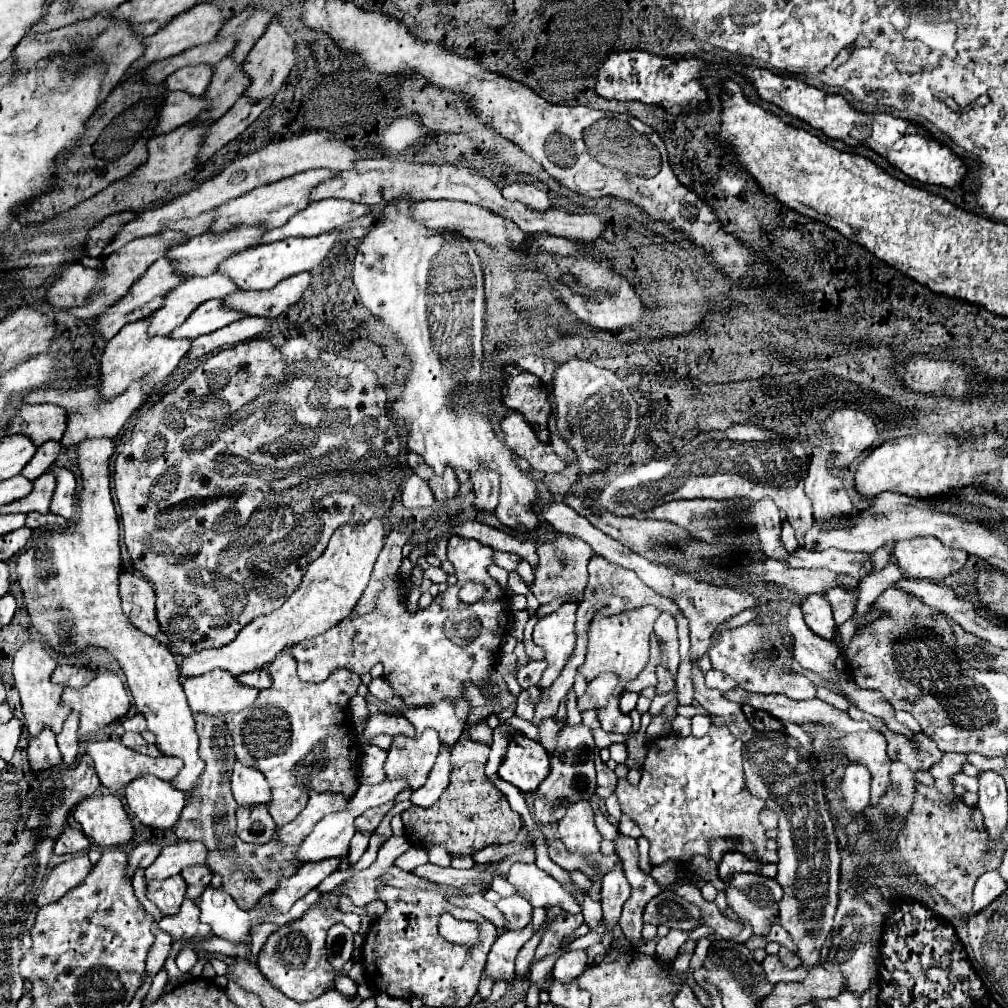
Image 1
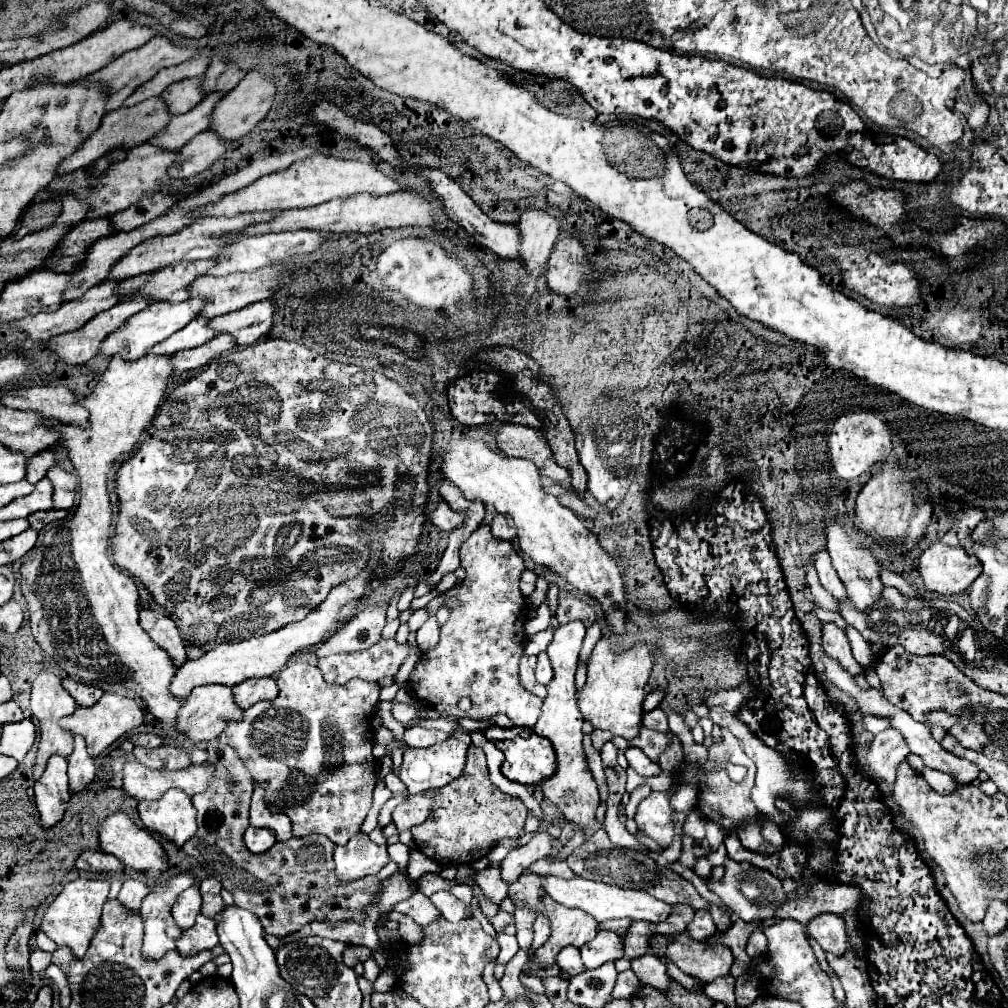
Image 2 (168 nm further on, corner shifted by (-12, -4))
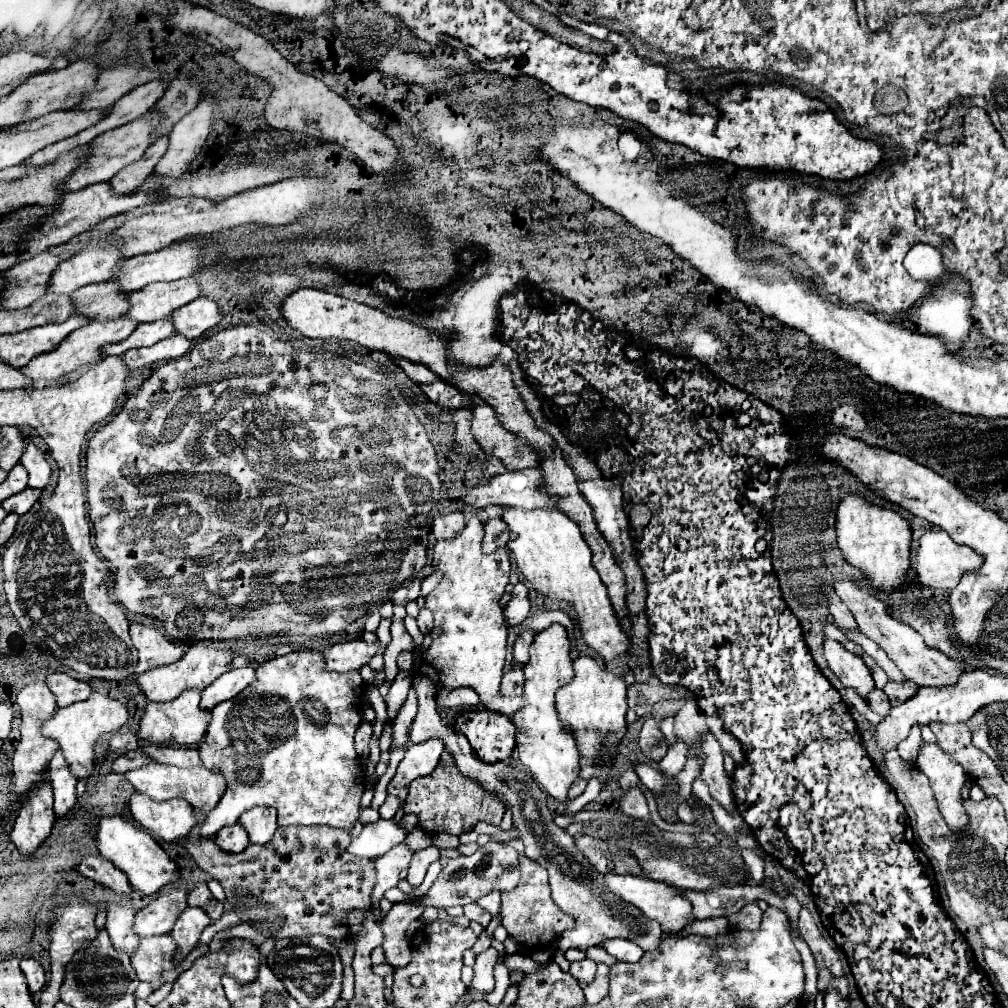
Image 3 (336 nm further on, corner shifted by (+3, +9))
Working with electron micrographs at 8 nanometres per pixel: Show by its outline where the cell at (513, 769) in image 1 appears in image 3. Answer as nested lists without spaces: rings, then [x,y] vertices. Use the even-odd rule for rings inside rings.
[[[466,710],[456,716],[452,728],[468,738],[484,762],[506,760],[516,748],[516,726],[508,716],[492,710]]]

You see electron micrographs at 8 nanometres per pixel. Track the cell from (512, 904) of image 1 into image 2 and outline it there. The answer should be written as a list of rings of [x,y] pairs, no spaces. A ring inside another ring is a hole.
[[[499,911],[493,917],[493,927],[495,927],[495,931],[503,931],[503,933],[509,933],[509,935],[515,935],[517,933],[515,917],[511,913],[507,913],[507,911]]]

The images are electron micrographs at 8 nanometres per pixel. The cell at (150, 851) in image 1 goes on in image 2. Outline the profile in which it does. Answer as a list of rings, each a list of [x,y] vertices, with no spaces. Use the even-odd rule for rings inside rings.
[[[129,879],[129,881],[125,881],[123,887],[121,887],[119,901],[121,901],[125,907],[129,907],[129,909],[139,909],[139,905],[141,905],[143,897],[147,895],[147,891],[149,891],[149,883]]]

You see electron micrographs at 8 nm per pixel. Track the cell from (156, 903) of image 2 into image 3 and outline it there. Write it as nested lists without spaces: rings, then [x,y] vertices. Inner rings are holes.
[[[170,934],[142,938],[136,954],[132,956],[132,966],[142,982],[150,982],[152,990],[158,990],[166,982],[174,982],[178,972],[172,964],[176,944]]]

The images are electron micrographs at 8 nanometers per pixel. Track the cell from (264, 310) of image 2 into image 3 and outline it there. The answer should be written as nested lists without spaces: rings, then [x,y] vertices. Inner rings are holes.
[[[196,298],[184,308],[178,308],[172,312],[172,324],[176,324],[176,334],[188,336],[188,340],[198,338],[204,330],[216,326],[222,320],[220,310],[216,308],[216,302],[208,298]]]

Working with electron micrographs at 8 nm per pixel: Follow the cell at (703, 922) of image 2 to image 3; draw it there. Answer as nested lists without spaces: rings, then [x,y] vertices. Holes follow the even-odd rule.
[[[606,874],[604,882],[614,894],[622,896],[626,902],[640,908],[648,918],[658,920],[660,926],[664,928],[664,934],[680,932],[684,926],[688,926],[688,924],[692,924],[696,920],[694,914],[692,914],[692,904],[686,898],[682,898],[680,890],[674,888],[674,886],[668,886],[664,882],[656,882],[656,880],[650,880],[650,878],[620,876],[620,874]]]

